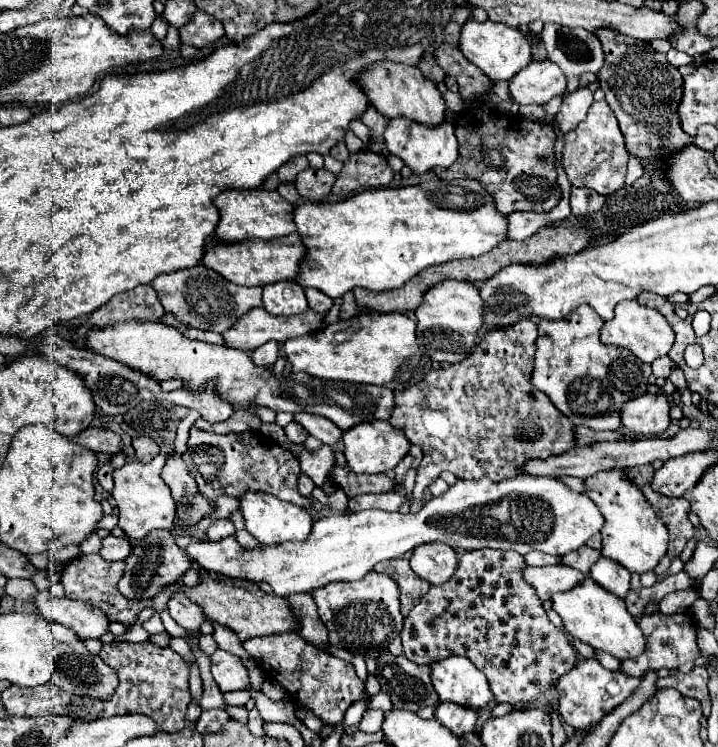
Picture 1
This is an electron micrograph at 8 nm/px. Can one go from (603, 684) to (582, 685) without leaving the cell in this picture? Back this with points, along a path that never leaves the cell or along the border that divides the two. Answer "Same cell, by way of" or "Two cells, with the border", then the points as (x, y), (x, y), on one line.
Same cell, by way of (593, 685)

